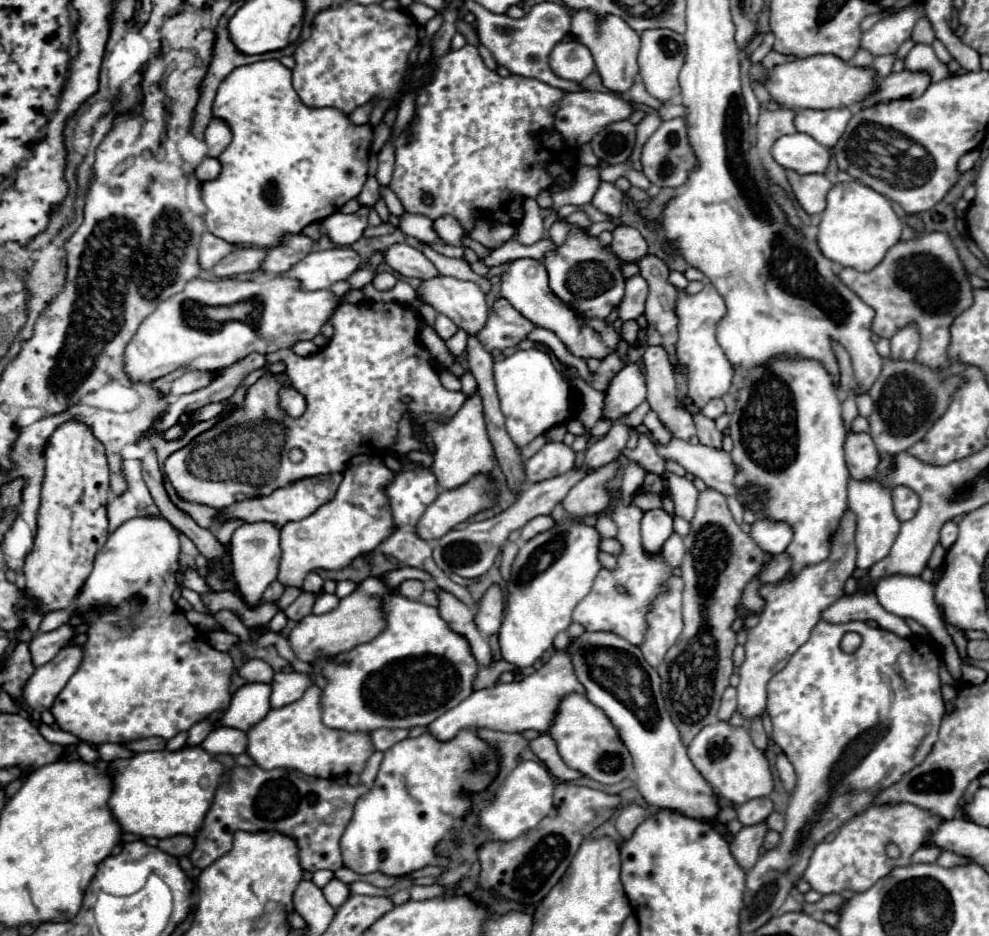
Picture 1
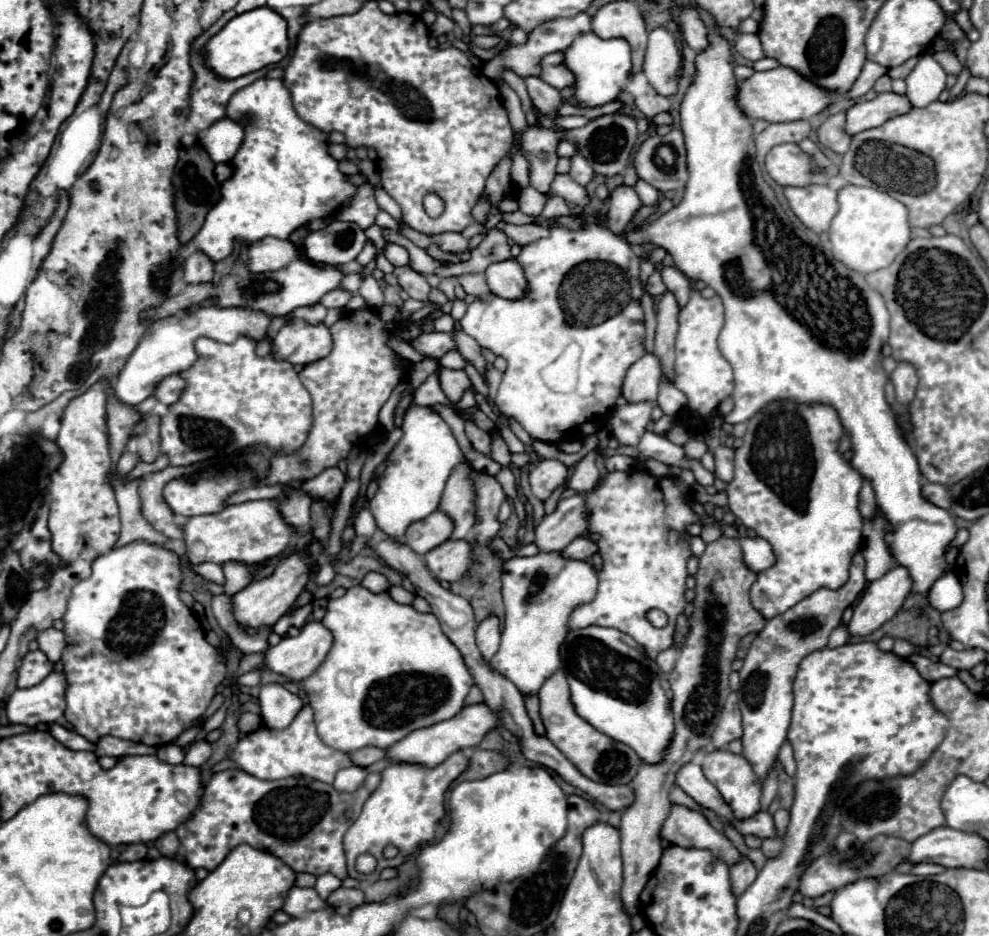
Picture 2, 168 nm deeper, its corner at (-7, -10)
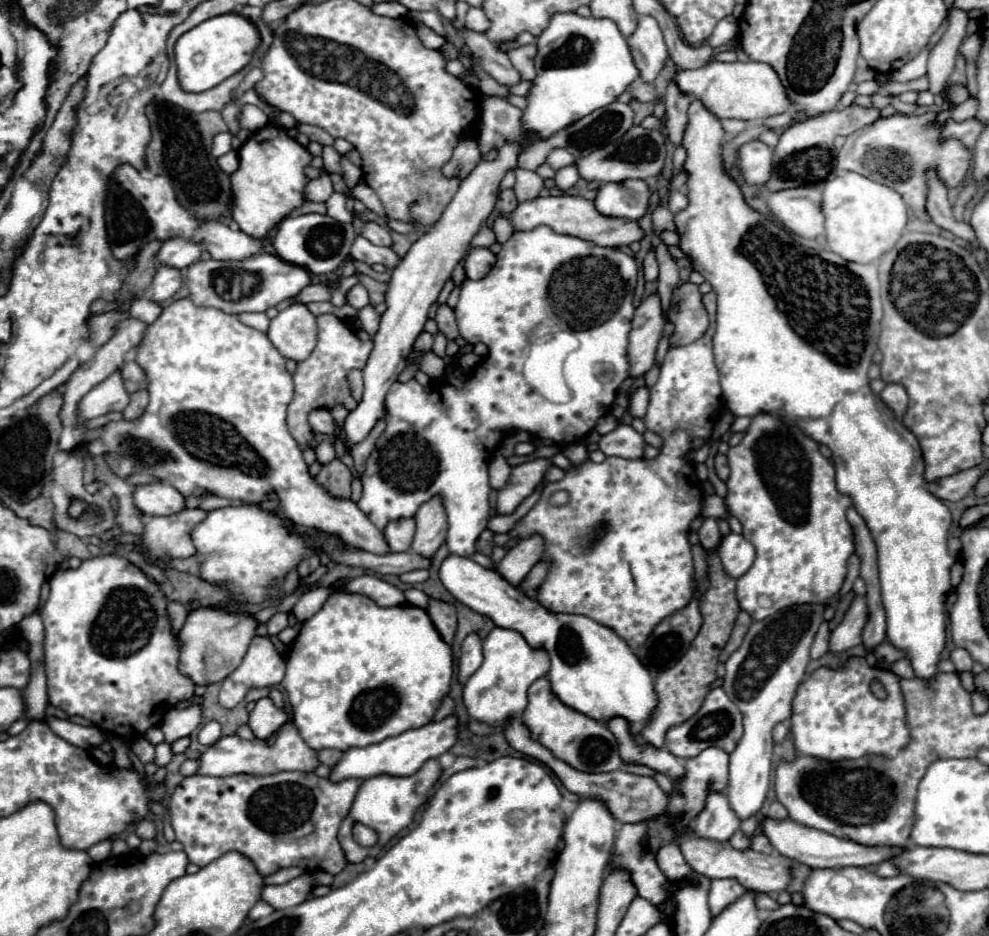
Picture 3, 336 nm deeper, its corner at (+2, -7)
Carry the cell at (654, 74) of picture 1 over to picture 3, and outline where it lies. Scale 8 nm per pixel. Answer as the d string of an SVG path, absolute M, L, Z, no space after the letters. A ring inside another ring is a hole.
M641 17L635 33L627 37L633 61L645 83L653 83L667 59L667 47L663 33L653 17Z

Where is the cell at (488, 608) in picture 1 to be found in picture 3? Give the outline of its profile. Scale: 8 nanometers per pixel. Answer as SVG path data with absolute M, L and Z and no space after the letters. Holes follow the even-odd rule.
M469 633L461 645L459 659L459 681L465 683L483 663L483 641L477 633Z

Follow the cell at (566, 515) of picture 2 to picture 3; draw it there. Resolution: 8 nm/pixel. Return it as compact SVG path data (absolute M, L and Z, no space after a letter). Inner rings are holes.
M525 537L497 563L497 571L511 585L519 585L539 561L539 553L543 553L543 537Z

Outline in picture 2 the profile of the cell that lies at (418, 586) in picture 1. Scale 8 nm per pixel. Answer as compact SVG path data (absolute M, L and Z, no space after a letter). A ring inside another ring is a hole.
M390 586L386 592L388 592L398 604L412 604L412 600L414 600L414 594L410 594L408 590L404 590L402 586Z

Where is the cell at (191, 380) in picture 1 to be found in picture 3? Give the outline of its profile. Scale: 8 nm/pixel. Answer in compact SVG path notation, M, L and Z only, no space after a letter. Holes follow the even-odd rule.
M127 359L121 365L121 373L129 393L135 393L135 389L147 389L147 375L143 373L143 369L139 369L139 365L133 359Z

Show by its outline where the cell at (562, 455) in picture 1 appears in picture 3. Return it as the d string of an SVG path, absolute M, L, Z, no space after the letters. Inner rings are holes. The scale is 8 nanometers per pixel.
M533 459L513 467L509 483L499 491L497 513L499 515L513 513L517 505L537 489L537 485L543 481L549 469L551 469L549 459Z

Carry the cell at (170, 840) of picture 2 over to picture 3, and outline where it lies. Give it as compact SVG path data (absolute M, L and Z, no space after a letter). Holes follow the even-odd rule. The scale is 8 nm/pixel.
M143 819L137 823L135 827L135 833L141 837L141 839L155 839L157 837L157 829L155 829L155 823L151 819Z

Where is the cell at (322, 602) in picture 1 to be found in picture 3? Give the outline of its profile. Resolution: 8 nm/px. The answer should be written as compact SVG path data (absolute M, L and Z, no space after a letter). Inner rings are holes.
M333 591L325 605L307 619L295 639L287 661L283 687L287 689L293 721L311 749L367 747L407 729L429 723L441 701L451 691L453 651L447 645L427 611L421 607L381 607L367 595Z

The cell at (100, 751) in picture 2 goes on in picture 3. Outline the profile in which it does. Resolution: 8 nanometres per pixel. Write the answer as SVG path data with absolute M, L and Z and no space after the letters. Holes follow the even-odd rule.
M47 717L47 725L53 729L53 733L61 735L71 745L77 745L77 747L87 749L87 751L105 743L105 735L97 727L75 725L75 723L69 723L65 719L55 719L55 717Z

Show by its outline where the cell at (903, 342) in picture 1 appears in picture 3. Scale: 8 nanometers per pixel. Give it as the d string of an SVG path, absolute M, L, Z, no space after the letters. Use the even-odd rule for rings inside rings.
M887 383L887 387L879 393L879 397L893 409L897 417L903 417L907 409L907 391L899 383Z

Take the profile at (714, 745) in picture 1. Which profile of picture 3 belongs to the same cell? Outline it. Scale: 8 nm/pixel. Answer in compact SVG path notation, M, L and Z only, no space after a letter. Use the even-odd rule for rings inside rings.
M709 793L703 813L699 813L699 817L695 819L695 833L699 837L727 841L739 829L739 825L739 817L735 817L735 813L731 813L731 807L727 805L727 795Z

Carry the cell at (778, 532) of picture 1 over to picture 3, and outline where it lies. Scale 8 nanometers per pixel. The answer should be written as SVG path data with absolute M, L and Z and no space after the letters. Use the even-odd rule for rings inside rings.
M729 533L721 539L717 553L721 557L725 571L735 579L741 577L755 561L755 547L743 535L735 533Z

